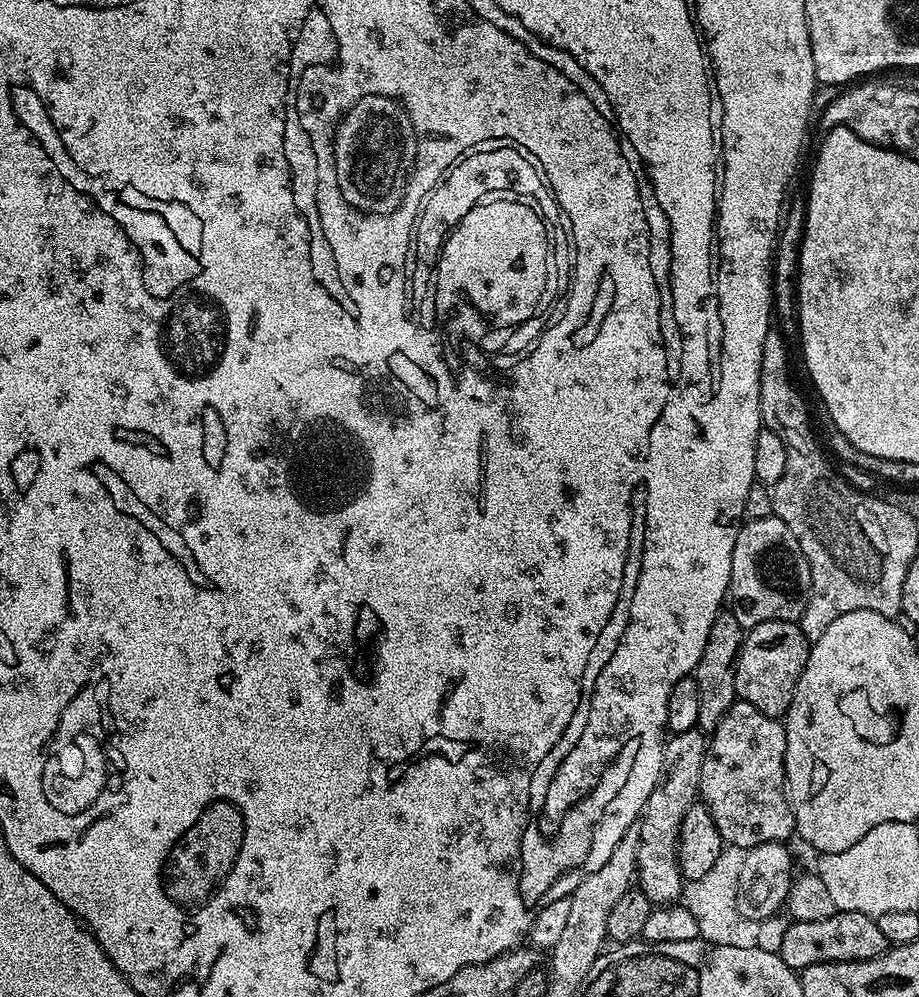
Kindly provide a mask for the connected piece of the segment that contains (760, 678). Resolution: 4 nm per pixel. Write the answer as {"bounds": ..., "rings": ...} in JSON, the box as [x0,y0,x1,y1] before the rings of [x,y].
{"bounds":[734,620,810,717],"rings":[[[791,620],[762,622],[747,629],[734,670],[737,697],[750,702],[754,710],[762,710],[762,714],[783,717],[794,698],[798,678],[804,673],[809,647],[810,641],[805,638],[799,623]]]}

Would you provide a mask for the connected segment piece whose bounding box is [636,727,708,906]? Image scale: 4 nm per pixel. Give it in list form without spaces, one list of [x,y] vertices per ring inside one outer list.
[[[699,727],[669,735],[664,745],[660,781],[642,805],[642,815],[638,821],[638,886],[652,899],[653,905],[667,905],[681,895],[682,873],[680,862],[676,859],[680,827],[692,805],[697,803],[702,762],[707,753],[708,740]]]

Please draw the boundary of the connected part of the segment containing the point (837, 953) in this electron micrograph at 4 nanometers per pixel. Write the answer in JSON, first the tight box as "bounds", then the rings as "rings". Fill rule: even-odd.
{"bounds":[779,910,889,970],"rings":[[[837,910],[830,918],[822,918],[818,922],[792,920],[783,935],[779,954],[786,966],[793,970],[803,970],[811,964],[829,964],[839,960],[869,960],[881,956],[889,947],[888,940],[882,938],[882,930],[878,930],[873,917]]]}

